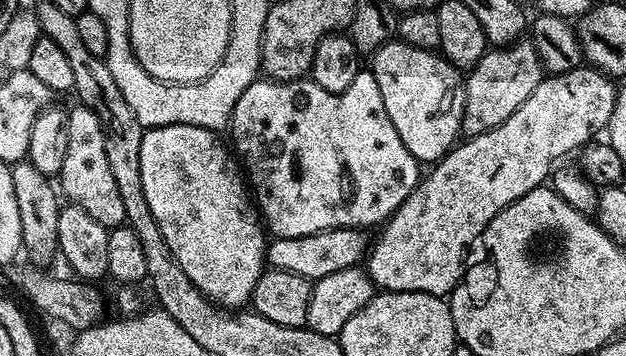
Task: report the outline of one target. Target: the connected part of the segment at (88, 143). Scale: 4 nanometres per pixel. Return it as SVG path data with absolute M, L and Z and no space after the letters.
M78 102L75 105L66 114L68 151L64 154L64 166L60 173L61 195L67 201L88 210L88 214L92 214L92 218L96 218L96 222L100 222L107 230L125 225L124 201L120 199L116 178L112 178L112 170L108 167L108 154L104 154L104 130L100 126L100 118L96 118L87 104Z

